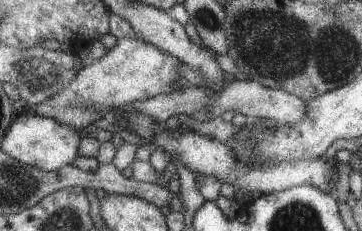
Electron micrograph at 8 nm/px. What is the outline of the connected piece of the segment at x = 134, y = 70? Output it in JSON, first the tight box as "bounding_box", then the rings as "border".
{"bounding_box":[35,36,179,132],"border":[[[125,36],[118,39],[116,45],[106,51],[98,61],[77,71],[68,85],[64,85],[58,93],[35,105],[35,113],[80,132],[116,107],[172,92],[172,83],[179,79],[176,73],[178,62],[166,52],[159,51],[142,40]]]}

